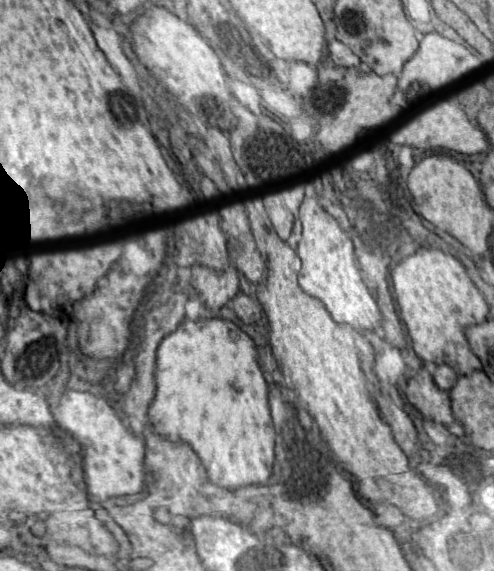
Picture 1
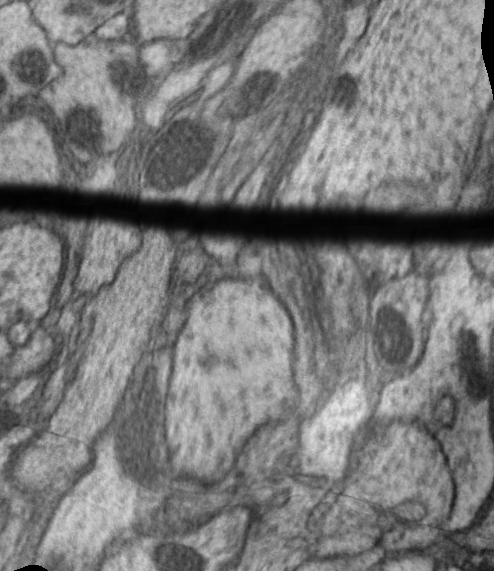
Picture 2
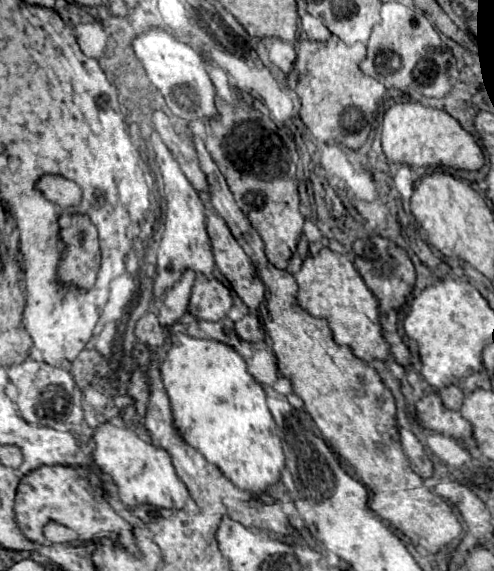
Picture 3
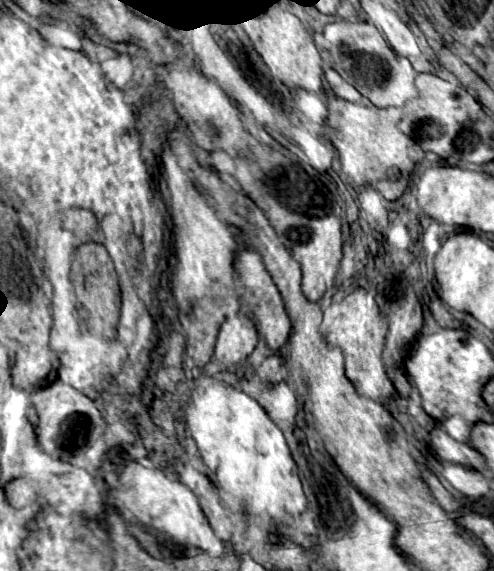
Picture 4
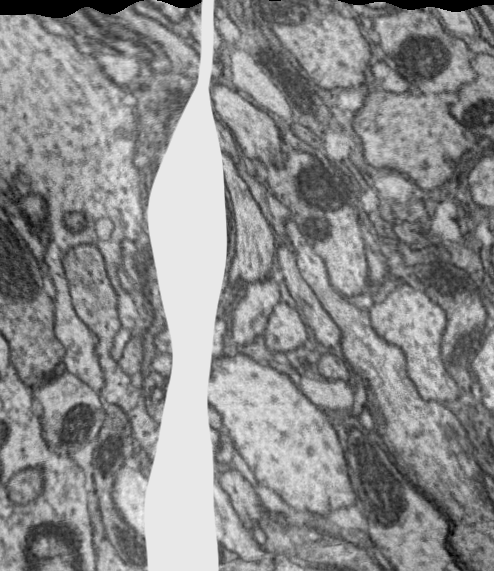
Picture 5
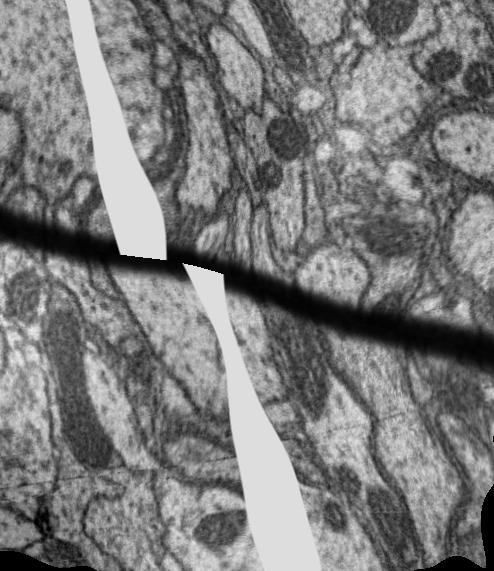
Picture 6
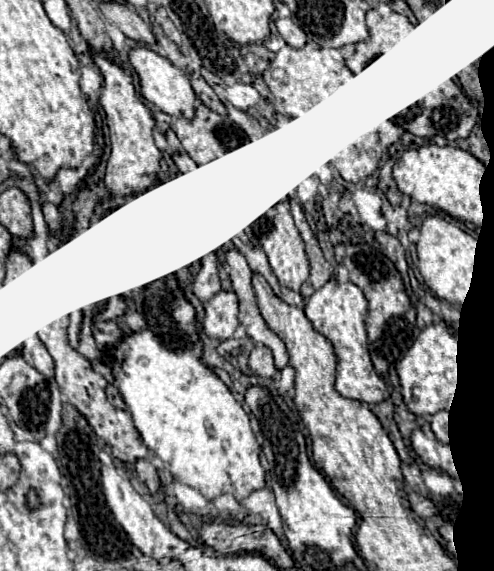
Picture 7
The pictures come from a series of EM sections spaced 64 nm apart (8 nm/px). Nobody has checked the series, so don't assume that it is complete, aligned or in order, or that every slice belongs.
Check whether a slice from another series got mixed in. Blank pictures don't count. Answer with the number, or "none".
none

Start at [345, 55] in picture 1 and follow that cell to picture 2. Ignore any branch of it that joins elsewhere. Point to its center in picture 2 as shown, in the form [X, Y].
[113, 30]

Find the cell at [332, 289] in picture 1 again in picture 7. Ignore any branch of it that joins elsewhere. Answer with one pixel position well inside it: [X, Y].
[338, 312]

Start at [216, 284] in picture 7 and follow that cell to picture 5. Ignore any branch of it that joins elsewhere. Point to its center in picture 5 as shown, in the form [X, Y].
[249, 321]

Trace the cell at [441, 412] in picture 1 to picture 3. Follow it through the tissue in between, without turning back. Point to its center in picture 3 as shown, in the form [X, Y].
[434, 417]

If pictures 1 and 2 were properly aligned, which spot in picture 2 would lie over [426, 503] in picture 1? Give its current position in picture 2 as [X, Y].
[30, 465]

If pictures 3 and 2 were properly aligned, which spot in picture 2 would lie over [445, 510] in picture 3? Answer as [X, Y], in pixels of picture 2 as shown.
[24, 456]

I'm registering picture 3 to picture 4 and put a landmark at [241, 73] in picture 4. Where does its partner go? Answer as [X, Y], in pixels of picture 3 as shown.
[216, 37]

